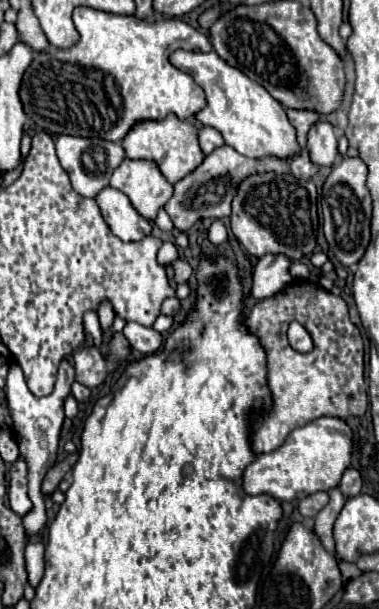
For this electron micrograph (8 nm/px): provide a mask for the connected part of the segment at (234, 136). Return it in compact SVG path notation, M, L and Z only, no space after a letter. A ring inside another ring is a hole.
M178 48L170 54L170 62L200 84L206 96L206 106L196 112L196 120L202 126L216 128L228 146L248 158L278 156L290 160L300 154L296 130L288 122L282 104L278 104L278 100L274 100L258 82L250 80L244 72L222 60L214 50L194 52Z

